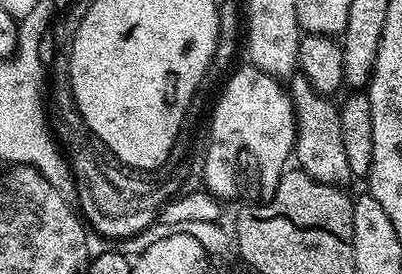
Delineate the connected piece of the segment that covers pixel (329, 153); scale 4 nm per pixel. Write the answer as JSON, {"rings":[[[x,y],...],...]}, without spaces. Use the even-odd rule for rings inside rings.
{"rings":[[[301,73],[289,80],[289,94],[295,104],[295,150],[293,159],[298,170],[322,183],[347,185],[353,179],[341,137],[341,117],[334,98],[317,93]]]}

